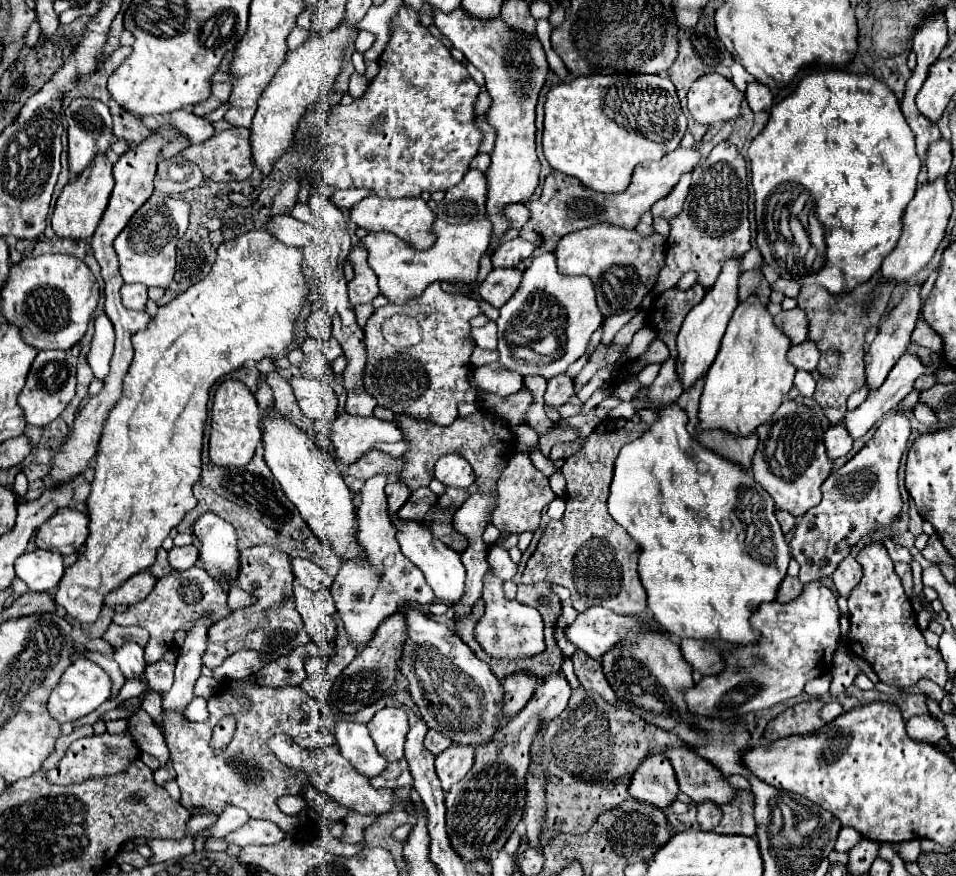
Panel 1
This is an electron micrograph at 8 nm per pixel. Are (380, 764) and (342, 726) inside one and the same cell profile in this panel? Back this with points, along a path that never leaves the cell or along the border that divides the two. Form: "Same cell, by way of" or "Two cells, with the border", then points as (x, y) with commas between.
Same cell, by way of (369, 748), (348, 742)

